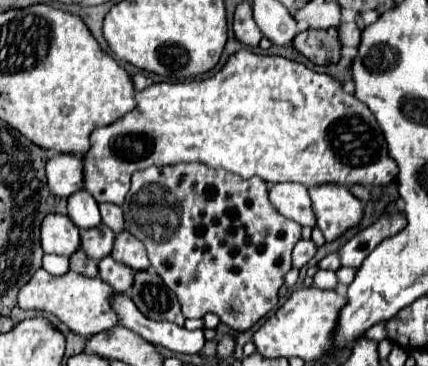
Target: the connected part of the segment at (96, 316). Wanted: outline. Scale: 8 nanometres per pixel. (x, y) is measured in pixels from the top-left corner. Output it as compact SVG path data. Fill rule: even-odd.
M39 268L33 278L19 290L17 302L21 310L41 310L55 314L69 330L81 336L97 334L101 330L113 328L117 324L117 314L109 306L109 296L113 290L101 278L85 278L77 272L67 272L63 276L51 276Z

